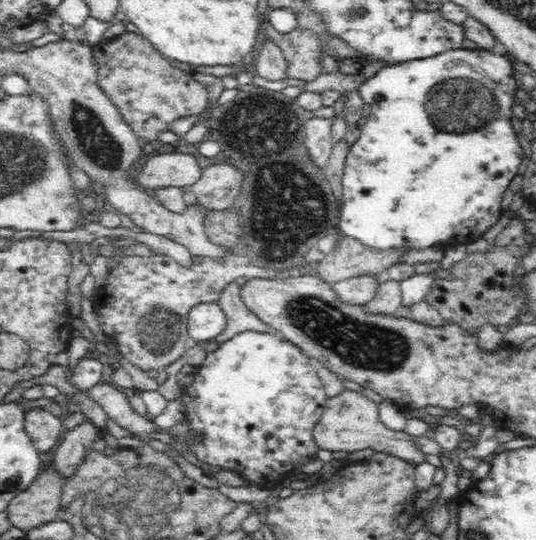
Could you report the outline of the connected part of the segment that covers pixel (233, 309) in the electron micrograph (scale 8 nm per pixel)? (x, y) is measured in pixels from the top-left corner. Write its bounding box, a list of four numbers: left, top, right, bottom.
[217,282,273,341]

